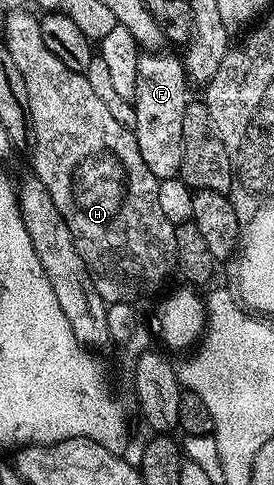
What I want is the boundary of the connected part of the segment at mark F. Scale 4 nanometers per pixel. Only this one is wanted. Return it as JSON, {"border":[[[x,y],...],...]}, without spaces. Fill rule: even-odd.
{"border":[[[147,52],[139,56],[137,62],[137,80],[135,86],[135,127],[137,150],[145,158],[145,166],[153,170],[156,178],[169,180],[178,177],[181,166],[181,122],[185,122],[185,106],[189,81],[187,70],[178,55],[170,56],[167,52]]]}

